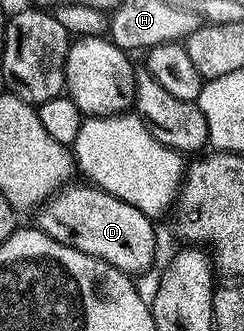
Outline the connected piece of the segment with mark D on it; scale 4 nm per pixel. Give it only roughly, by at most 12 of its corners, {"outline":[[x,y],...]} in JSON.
{"outline":[[97,186],[40,211],[50,238],[133,278],[153,271],[156,231]]}

